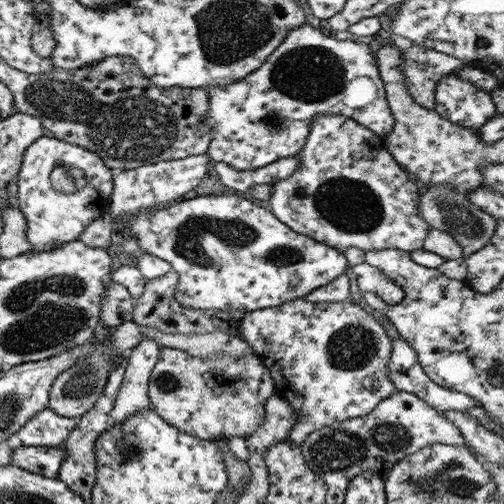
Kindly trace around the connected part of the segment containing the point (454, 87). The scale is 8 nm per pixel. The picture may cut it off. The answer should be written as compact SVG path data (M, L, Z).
M451 73L437 82L435 99L437 106L434 110L443 119L476 132L496 116L490 92L484 92Z

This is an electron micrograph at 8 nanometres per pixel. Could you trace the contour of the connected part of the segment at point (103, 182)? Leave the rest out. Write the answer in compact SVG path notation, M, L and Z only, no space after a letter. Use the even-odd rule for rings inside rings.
M43 136L24 151L18 172L18 206L26 219L26 236L37 253L53 242L76 240L108 207L113 176L94 151Z

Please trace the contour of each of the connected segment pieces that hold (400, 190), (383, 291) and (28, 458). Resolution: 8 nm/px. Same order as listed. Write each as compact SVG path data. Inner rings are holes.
M319 113L314 117L308 139L296 157L301 160L298 168L286 180L273 185L273 195L268 200L271 213L294 232L336 247L342 253L350 246L361 248L366 253L383 248L411 253L423 248L431 226L419 213L418 186L388 152L384 137L374 135L369 128L347 116Z
M366 261L353 266L352 272L356 276L358 288L362 293L376 293L382 301L392 305L400 303L404 298L404 292L399 284L396 284L378 268L370 266Z
M22 445L13 449L12 464L18 468L26 469L28 472L54 479L66 457L67 450L64 446L33 447Z

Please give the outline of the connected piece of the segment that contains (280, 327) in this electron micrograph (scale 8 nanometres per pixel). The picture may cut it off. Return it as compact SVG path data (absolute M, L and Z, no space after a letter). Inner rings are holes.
M300 297L296 300L290 300L290 302L286 302L286 304L281 304L278 307L264 308L247 313L237 324L240 326L240 331L242 331L242 339L254 349L256 356L261 359L262 365L270 372L276 386L276 394L284 400L287 400L287 402L293 406L295 412L297 412L297 416L299 416L299 426L290 430L290 434L288 434L288 438L284 442L300 446L310 434L320 430L320 428L324 428L332 423L364 416L372 412L382 400L386 400L392 393L397 391L394 384L392 384L392 380L389 379L389 366L391 365L393 342L387 336L386 330L372 315L365 312L359 305L355 305L349 301L336 303L308 302L308 300L304 300L303 297Z

